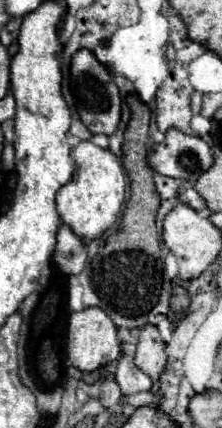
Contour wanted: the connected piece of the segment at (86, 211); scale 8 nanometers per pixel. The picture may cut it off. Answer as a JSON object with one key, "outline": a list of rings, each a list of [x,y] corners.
{"outline":[[[81,140],[71,156],[75,160],[73,182],[67,182],[57,192],[57,212],[61,222],[71,230],[77,230],[85,242],[101,236],[121,214],[121,206],[125,202],[125,174],[119,158],[91,140]]]}

